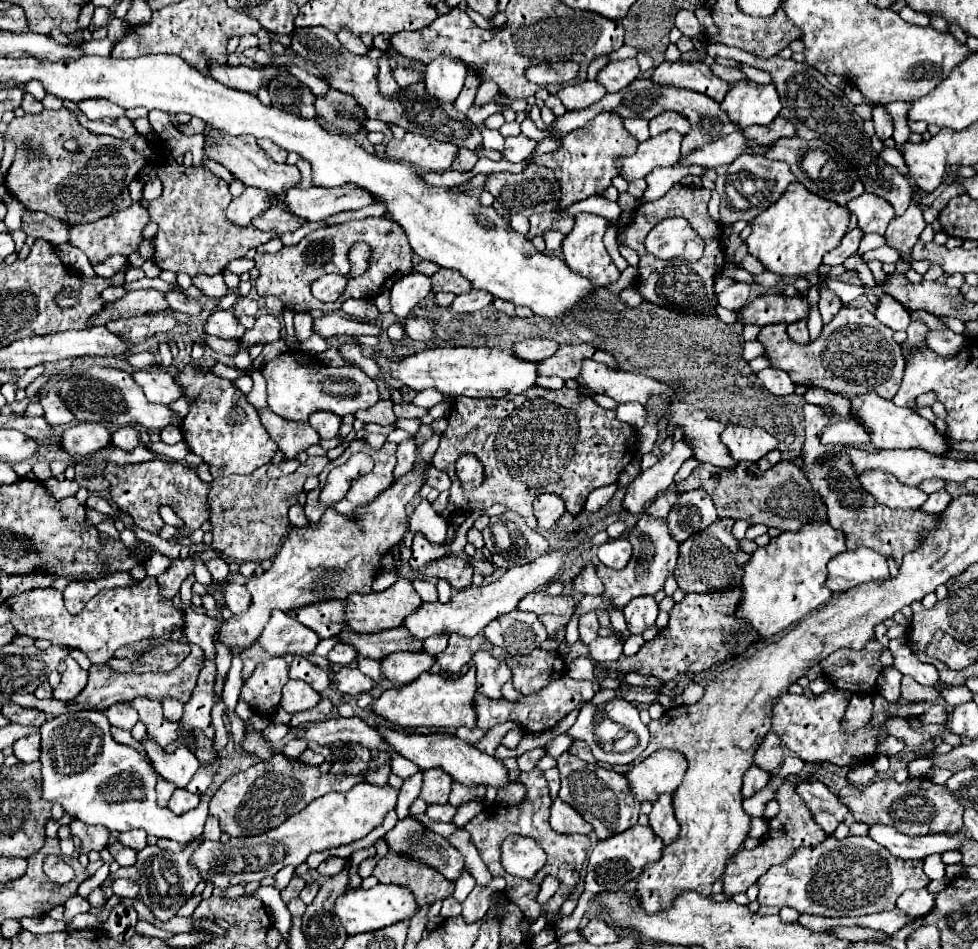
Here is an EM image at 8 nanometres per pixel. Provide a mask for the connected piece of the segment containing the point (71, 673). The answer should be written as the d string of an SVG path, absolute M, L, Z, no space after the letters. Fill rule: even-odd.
M72 657L64 659L64 663L66 663L66 669L62 673L62 681L52 691L52 697L58 699L58 701L72 701L86 687L86 683L88 683L88 671L80 669L80 665Z

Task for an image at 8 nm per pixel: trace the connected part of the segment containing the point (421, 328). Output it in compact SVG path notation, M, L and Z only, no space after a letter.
M408 317L402 327L404 327L406 337L410 337L414 341L424 341L426 343L426 341L430 341L434 337L430 323L426 319L422 319L422 317Z

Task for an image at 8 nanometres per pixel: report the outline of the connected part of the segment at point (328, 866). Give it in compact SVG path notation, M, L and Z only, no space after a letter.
M330 857L330 859L326 859L324 863L320 863L318 873L320 873L320 875L324 875L324 877L336 875L336 873L340 873L340 871L342 871L344 863L346 863L346 859L340 859L340 857Z

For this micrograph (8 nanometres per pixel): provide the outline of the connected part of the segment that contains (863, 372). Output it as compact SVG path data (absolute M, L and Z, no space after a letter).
M842 307L836 317L824 325L820 337L806 345L794 343L786 331L786 323L762 327L758 341L766 347L772 367L784 369L796 385L820 387L840 393L846 399L876 391L884 399L892 399L900 387L904 373L902 347L894 341L894 331L884 327L868 309Z

